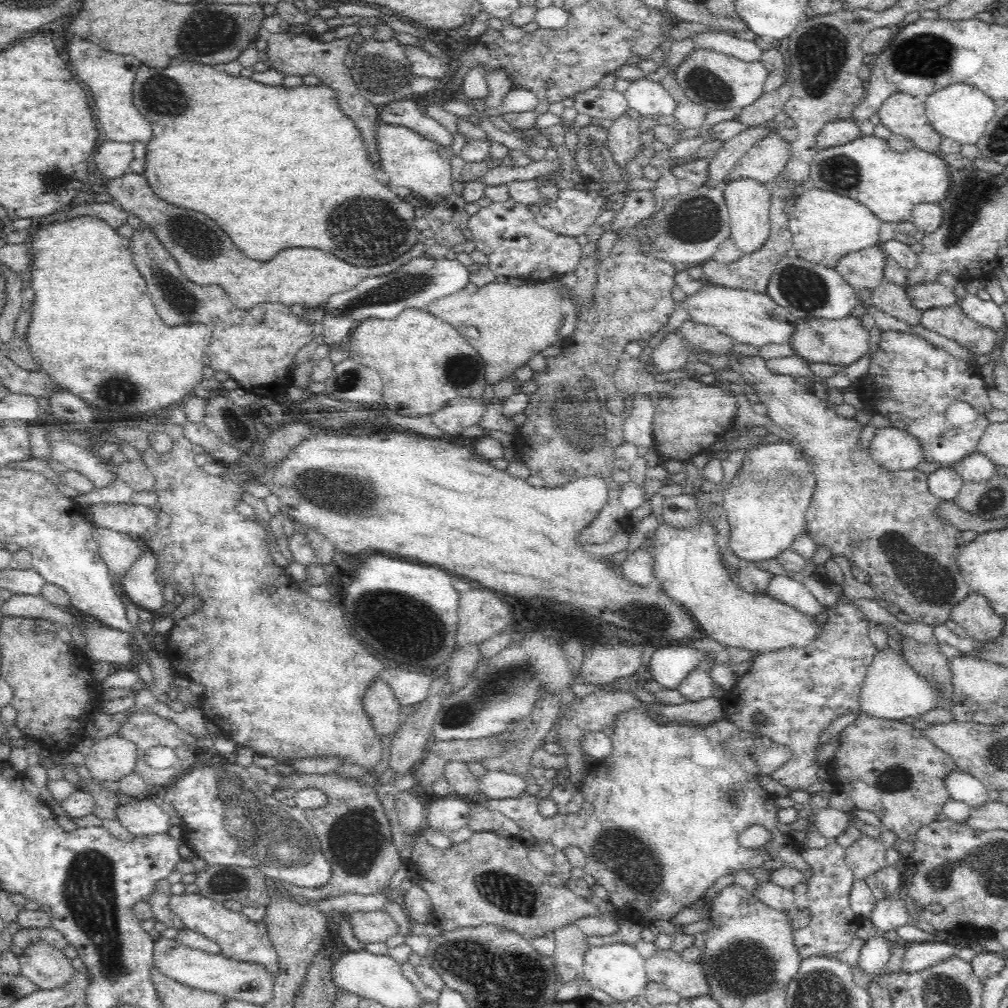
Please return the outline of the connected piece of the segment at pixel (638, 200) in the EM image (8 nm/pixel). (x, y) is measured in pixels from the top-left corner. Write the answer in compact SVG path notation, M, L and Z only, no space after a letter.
M653 189L629 191L626 194L624 206L612 220L614 221L614 231L634 228L656 212L655 208L656 198Z

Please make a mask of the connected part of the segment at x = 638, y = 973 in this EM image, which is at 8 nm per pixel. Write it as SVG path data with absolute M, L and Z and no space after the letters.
M612 942L602 946L589 944L583 956L584 975L591 988L602 989L613 1000L624 1002L632 996L642 993L644 984L648 982L645 970L645 958L638 953L633 944L625 942Z

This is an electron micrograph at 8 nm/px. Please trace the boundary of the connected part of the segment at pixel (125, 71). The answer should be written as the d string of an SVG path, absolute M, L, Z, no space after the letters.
M77 34L68 44L68 56L78 80L88 92L92 92L93 116L100 126L102 138L131 143L138 141L146 145L152 138L152 127L132 102L134 76L142 64L134 56L108 52Z

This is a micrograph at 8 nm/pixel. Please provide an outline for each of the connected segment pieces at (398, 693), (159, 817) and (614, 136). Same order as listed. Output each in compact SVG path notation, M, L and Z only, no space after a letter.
M388 667L380 672L379 677L390 686L394 697L402 706L423 702L430 691L431 678L422 671Z
M149 796L140 797L132 804L119 803L115 819L135 837L167 832L170 820L167 810L158 807Z
M628 107L614 118L608 129L606 144L612 151L616 164L622 168L636 156L636 148L641 144L642 131L639 128L643 119L642 114Z

